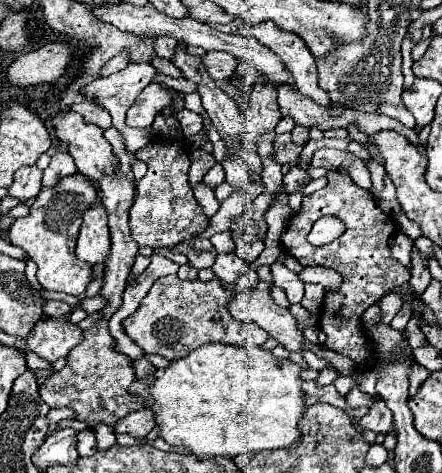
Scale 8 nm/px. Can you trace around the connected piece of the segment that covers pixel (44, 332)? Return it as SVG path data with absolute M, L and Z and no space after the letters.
M47 317L33 325L27 339L29 339L29 351L53 363L61 357L67 357L69 351L83 341L83 335L77 325L69 323L69 319Z

